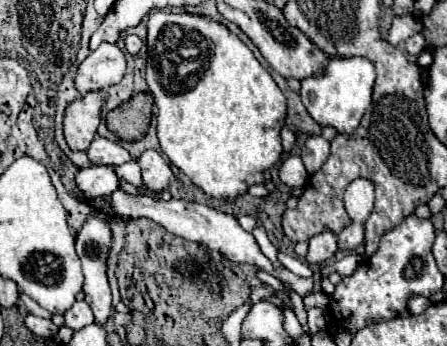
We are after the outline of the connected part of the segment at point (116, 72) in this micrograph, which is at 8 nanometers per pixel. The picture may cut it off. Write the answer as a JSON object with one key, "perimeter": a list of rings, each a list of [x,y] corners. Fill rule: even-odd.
{"perimeter":[[[101,43],[77,69],[75,85],[81,93],[109,89],[125,75],[125,55],[117,45]]]}

